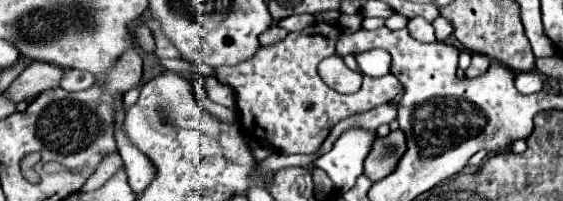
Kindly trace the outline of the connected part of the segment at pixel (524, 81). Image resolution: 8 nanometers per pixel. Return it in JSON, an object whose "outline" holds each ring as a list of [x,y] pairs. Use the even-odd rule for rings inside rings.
{"outline":[[[525,72],[525,74],[517,74],[515,78],[515,88],[519,94],[533,94],[539,92],[543,86],[543,78],[535,76],[533,72]]]}

